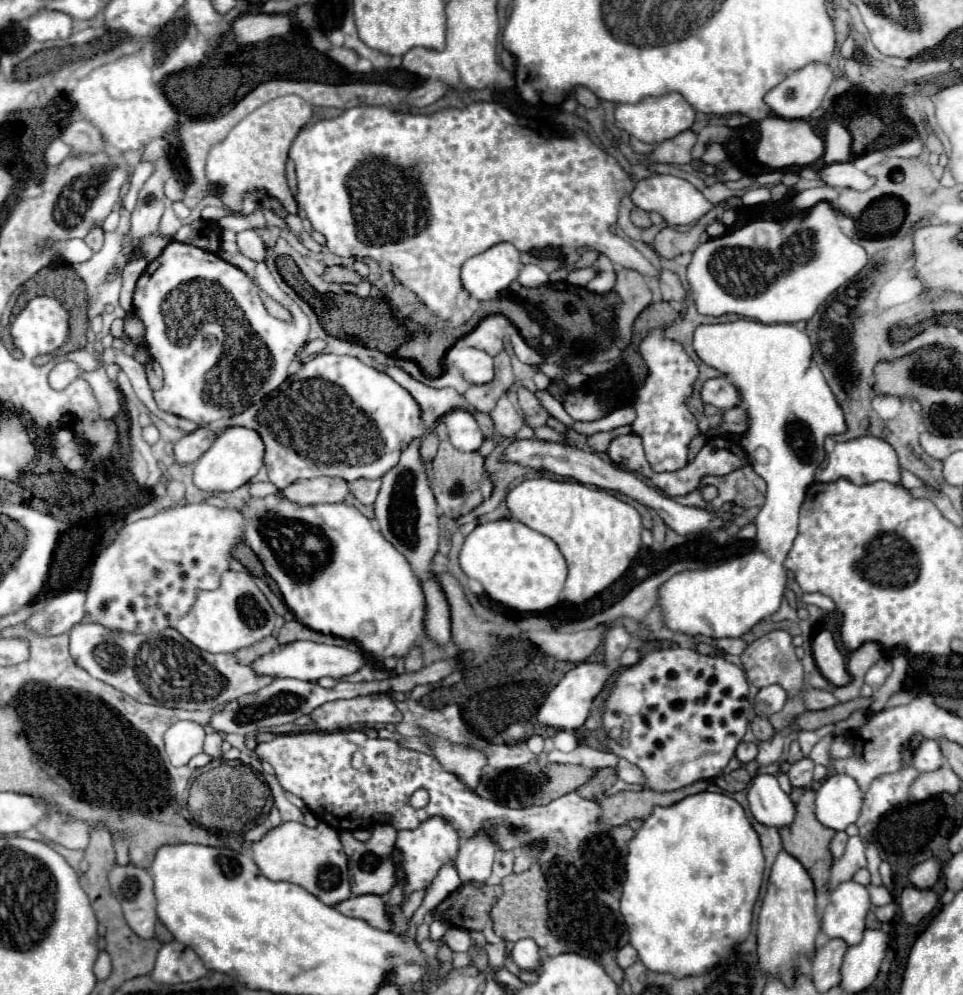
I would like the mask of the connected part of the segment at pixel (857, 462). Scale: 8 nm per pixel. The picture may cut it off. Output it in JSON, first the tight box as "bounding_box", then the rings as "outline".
{"bounding_box":[817,435,901,485],"outline":[[[863,435],[845,443],[835,443],[827,453],[827,465],[817,471],[819,483],[829,483],[835,479],[849,479],[855,485],[875,483],[875,481],[889,481],[891,485],[901,485],[901,465],[897,459],[895,449],[875,435]]]}

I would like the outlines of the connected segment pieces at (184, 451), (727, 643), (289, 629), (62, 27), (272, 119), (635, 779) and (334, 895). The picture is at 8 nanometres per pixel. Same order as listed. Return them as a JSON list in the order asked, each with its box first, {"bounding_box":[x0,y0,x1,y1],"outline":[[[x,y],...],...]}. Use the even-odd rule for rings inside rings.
[{"bounding_box":[175,425,217,463],"outline":[[[201,425],[195,431],[185,433],[175,443],[175,461],[177,463],[193,463],[197,461],[217,439],[217,433],[211,425]]]},{"bounding_box":[715,639,747,655],"outline":[[[717,639],[715,645],[719,649],[723,649],[725,653],[733,653],[733,655],[741,655],[747,647],[747,643],[743,639]]]},{"bounding_box":[277,621,349,645],"outline":[[[289,621],[281,627],[281,631],[277,633],[277,639],[281,645],[297,641],[297,639],[307,639],[307,641],[315,641],[315,643],[329,643],[329,645],[349,645],[347,639],[335,637],[335,635],[325,635],[319,631],[313,631],[309,627],[305,627],[299,621]]]},{"bounding_box":[27,11,71,41],"outline":[[[39,11],[27,19],[27,33],[35,41],[67,39],[71,35],[71,17],[61,11]]]},{"bounding_box":[207,95,313,213],"outline":[[[283,95],[267,101],[263,107],[249,113],[241,123],[237,123],[231,133],[211,147],[207,157],[207,179],[217,187],[219,199],[231,211],[239,211],[243,203],[243,193],[251,189],[261,189],[285,205],[287,213],[297,213],[297,203],[289,191],[285,179],[285,163],[289,147],[303,125],[313,117],[313,107],[299,99],[297,95]]]},{"bounding_box":[617,759,645,785],"outline":[[[621,759],[619,765],[617,765],[617,775],[627,781],[627,783],[637,783],[637,785],[645,785],[643,783],[643,771],[639,771],[639,767],[631,765],[629,761]]]},{"bounding_box":[251,821,351,905],"outline":[[[285,821],[269,829],[259,841],[251,843],[251,855],[267,879],[295,883],[325,905],[335,905],[351,897],[347,857],[343,855],[339,833],[325,823],[307,827],[305,823]]]}]

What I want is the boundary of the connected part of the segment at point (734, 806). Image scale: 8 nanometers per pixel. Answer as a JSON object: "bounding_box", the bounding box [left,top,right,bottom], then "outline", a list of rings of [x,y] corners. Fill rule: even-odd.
{"bounding_box":[621,791,765,979],"outline":[[[703,791],[671,807],[655,807],[629,841],[621,895],[621,915],[629,931],[629,943],[637,949],[645,967],[681,979],[701,975],[719,961],[725,961],[731,947],[749,935],[753,905],[763,881],[763,867],[765,859],[759,835],[733,797]]]}

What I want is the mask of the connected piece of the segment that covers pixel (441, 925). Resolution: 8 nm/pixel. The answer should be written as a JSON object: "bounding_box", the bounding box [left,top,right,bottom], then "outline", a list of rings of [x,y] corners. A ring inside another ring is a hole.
{"bounding_box":[429,917,449,941],"outline":[[[435,917],[435,921],[431,923],[431,927],[429,927],[429,939],[431,941],[437,941],[437,939],[441,939],[443,935],[445,935],[445,931],[449,929],[449,923],[445,923],[443,919],[439,919],[439,917]]]}

